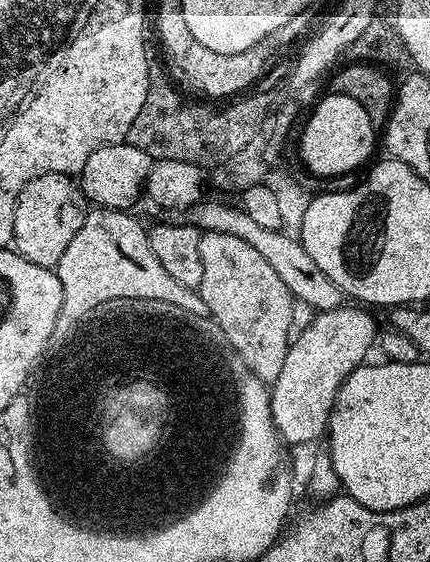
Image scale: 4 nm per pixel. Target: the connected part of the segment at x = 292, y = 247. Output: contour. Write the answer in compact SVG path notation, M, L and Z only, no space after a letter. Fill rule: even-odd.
M201 200L187 207L182 214L183 221L209 234L238 236L238 240L246 240L246 244L250 244L250 248L258 248L260 255L266 259L266 264L270 264L270 268L274 268L274 272L278 272L282 284L286 284L293 299L310 304L310 308L314 312L333 310L341 306L340 289L334 284L334 280L330 280L330 276L326 276L326 272L322 272L322 268L318 268L318 264L314 264L314 259L310 256L310 252L306 252L299 237L292 235L291 238L290 235L284 234L283 229L261 228L251 216L246 216L246 212L238 204L227 206L224 202L208 201Z

